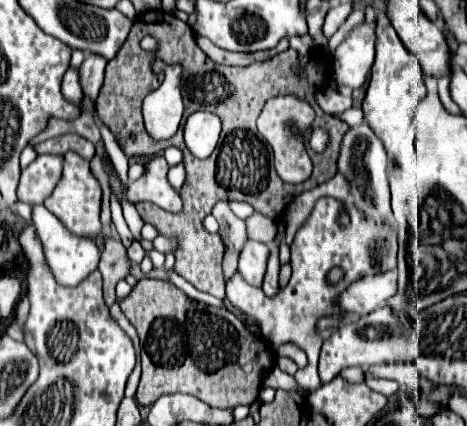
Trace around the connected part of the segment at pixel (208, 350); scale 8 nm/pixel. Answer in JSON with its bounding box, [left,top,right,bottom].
[118,280,276,408]

